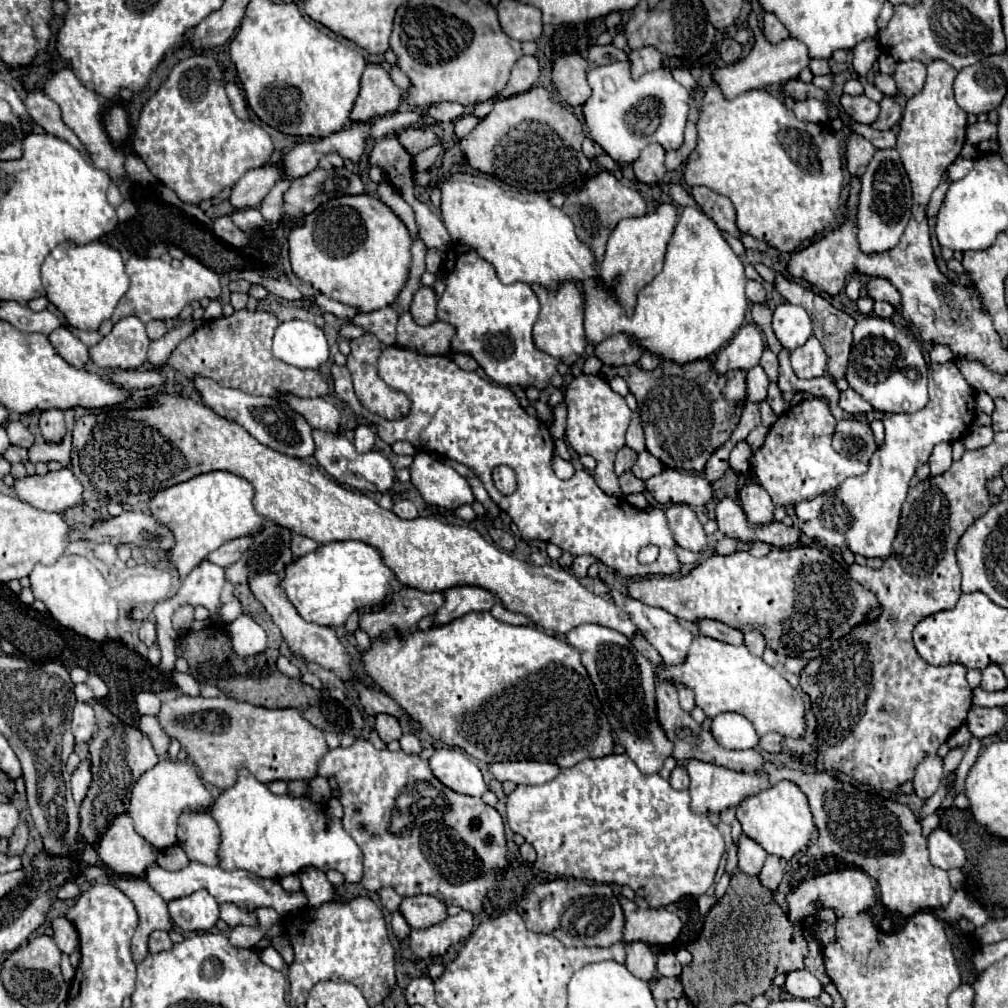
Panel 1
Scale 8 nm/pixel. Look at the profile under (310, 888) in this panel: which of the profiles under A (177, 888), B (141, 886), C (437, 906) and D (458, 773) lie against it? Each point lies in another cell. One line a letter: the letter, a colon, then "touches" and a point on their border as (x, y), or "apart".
A: touches (306, 896)
B: apart
C: apart
D: apart

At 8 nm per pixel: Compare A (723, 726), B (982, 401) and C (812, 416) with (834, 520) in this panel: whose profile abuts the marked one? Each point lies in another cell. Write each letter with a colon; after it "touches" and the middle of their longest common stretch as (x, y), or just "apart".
A: apart
B: touches (975, 401)
C: touches (833, 489)

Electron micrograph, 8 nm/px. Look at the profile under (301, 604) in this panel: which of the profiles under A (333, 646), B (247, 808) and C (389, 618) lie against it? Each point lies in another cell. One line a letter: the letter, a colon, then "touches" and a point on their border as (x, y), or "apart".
A: touches (296, 608)
B: apart
C: touches (381, 603)

